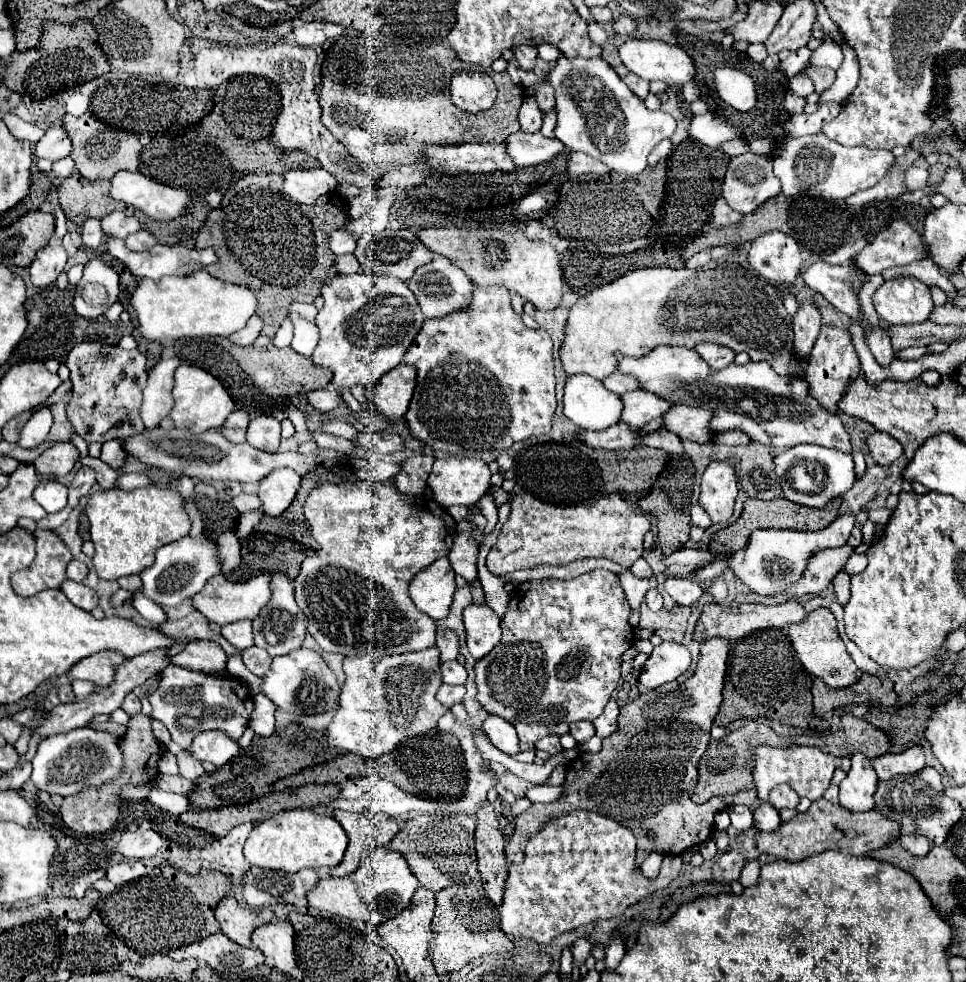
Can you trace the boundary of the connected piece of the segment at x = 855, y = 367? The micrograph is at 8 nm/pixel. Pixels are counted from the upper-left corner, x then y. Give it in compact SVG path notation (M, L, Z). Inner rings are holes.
M823 323L819 337L813 345L813 351L811 351L811 357L809 357L809 367L807 367L807 373L805 373L805 381L809 383L809 393L827 411L839 411L837 403L843 397L849 383L857 377L857 373L859 373L859 357L855 353L849 331L845 327L839 327L839 325L833 325L833 323Z

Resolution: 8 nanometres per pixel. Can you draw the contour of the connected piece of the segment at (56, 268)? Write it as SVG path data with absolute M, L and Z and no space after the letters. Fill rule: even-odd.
M51 243L45 249L41 249L35 257L35 261L29 267L31 283L35 287L49 287L55 283L59 273L65 269L67 253L59 243Z

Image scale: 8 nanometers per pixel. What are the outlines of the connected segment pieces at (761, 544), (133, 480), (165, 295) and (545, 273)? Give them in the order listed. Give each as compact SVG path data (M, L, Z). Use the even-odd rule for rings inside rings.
M839 515L835 523L813 533L789 529L757 529L753 531L747 547L731 555L729 567L733 569L735 577L759 597L783 595L785 587L789 587L789 583L795 583L805 573L805 563L809 561L809 555L813 555L813 551L845 545L853 525L855 515Z
M123 473L117 481L115 481L115 489L123 489L123 491L133 491L133 489L139 489L139 487L147 487L147 485L153 485L153 481L143 475L143 473Z
M201 269L187 277L163 277L157 283L143 279L131 295L131 305L137 313L139 333L149 341L165 341L207 335L229 337L247 325L257 309L257 299L247 287L225 283Z
M491 223L491 229L443 229L443 227L429 227L421 229L417 233L417 239L431 249L437 255L449 257L457 267L461 267L471 281L475 281L481 287L491 285L503 285L511 293L521 295L529 303L539 303L539 311L553 311L557 309L561 297L563 297L563 271L561 271L561 251L557 249L561 245L559 235L537 235L529 239L525 235L525 223L513 225L513 223Z

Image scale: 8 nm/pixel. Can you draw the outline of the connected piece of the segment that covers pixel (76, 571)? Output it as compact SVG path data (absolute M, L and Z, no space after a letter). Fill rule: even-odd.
M71 561L69 567L67 567L67 575L69 575L69 579L73 579L73 581L83 581L83 579L87 577L87 573L89 573L89 569L87 569L87 565L81 563L81 561Z

